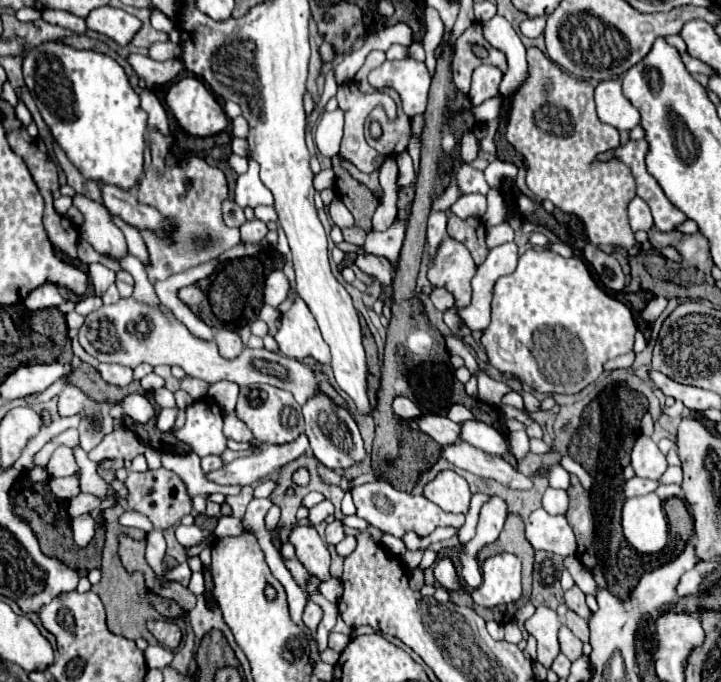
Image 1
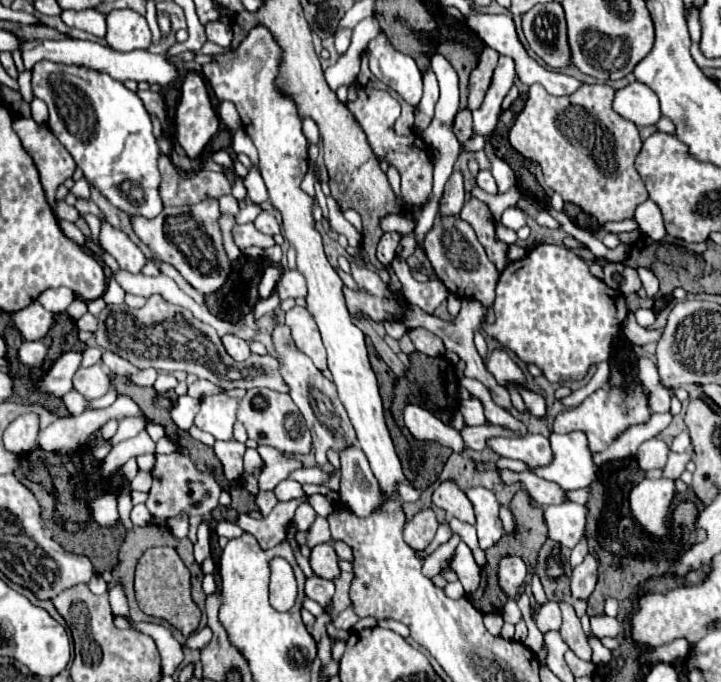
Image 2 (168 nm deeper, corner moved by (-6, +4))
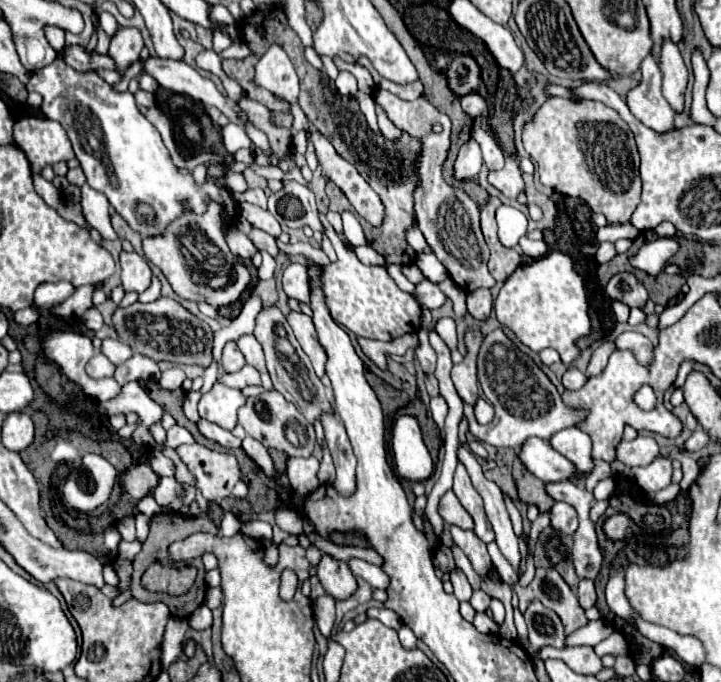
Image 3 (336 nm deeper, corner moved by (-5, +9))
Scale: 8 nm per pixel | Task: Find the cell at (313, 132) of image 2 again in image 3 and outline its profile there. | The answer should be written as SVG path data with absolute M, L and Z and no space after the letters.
M273 44L255 64L255 84L281 96L291 104L293 114L292 128L296 131L305 130L308 138L308 147L305 154L307 166L315 171L318 160L314 146L310 140L310 127L308 119L298 104L299 78L295 74L295 68L285 54L285 50L277 44Z

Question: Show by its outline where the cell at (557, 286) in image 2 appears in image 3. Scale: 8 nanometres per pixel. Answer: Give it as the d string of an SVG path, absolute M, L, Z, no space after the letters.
M561 252L519 266L503 284L495 300L497 320L511 328L515 336L535 352L553 348L559 352L565 366L579 356L577 340L591 332L587 290L583 278L573 270L573 258Z

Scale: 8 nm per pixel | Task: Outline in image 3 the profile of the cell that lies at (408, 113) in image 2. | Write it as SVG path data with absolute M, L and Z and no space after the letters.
M361 56L357 60L357 63L361 66L365 66L365 68L371 72L371 76L373 76L373 80L375 80L377 88L385 88L385 90L389 90L389 92L397 94L397 96L399 96L399 98L403 98L403 100L415 100L417 96L421 96L421 94L423 94L423 84L421 84L419 80L415 80L413 84L399 86L399 84L393 84L393 82L385 80L383 76L379 76L379 74L377 74L377 70L369 64L369 59L367 57Z

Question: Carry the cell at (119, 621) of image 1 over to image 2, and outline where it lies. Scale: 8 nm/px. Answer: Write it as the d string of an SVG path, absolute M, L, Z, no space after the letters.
M146 525L146 527L132 527L132 531L126 531L124 541L122 541L122 547L120 547L120 553L118 553L118 565L112 569L112 581L108 583L108 589L110 589L110 587L114 587L116 583L122 583L124 593L126 593L126 599L128 599L128 605L130 605L130 619L132 619L132 621L148 621L148 623L156 623L156 625L162 625L162 627L166 627L166 629L170 629L170 631L172 631L172 627L170 627L166 621L156 619L156 617L148 617L148 615L144 615L144 613L138 609L136 599L134 599L134 589L132 589L134 569L136 569L138 559L142 557L142 553L144 553L148 547L156 547L156 545L170 545L170 547L174 547L174 549L178 551L180 559L182 559L184 563L188 563L188 569L190 569L190 573L192 573L192 591L194 591L194 601L196 601L196 605L198 605L198 607L204 607L202 569L200 569L200 565L196 563L196 559L194 559L194 555L192 555L192 543L190 543L188 539L176 539L176 537L170 533L170 529L168 529L168 527Z

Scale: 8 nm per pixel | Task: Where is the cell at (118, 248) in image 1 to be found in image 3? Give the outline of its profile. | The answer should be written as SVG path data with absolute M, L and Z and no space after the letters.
M121 252L121 282L125 292L145 292L151 284L151 268L137 252Z

